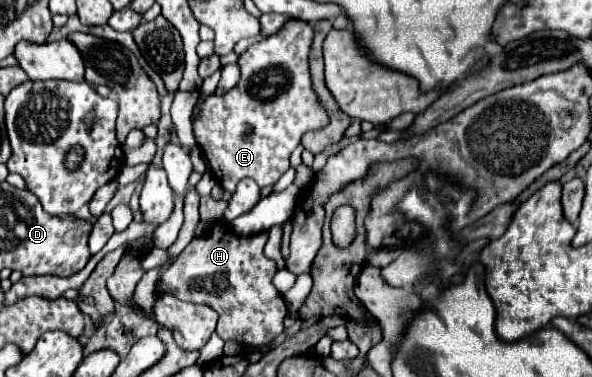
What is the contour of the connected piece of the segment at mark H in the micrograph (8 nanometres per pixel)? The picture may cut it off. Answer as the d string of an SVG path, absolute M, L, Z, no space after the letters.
M214 222L210 228L208 236L200 236L194 238L184 252L176 258L174 264L170 264L160 280L156 282L156 296L160 294L172 294L178 300L184 302L194 302L194 304L206 304L210 308L214 308L218 312L218 326L216 326L216 334L228 342L238 342L238 344L248 344L248 346L262 346L262 344L270 344L278 334L282 334L284 326L282 320L288 314L286 302L282 298L282 294L278 294L278 290L272 284L272 276L276 274L276 262L264 256L264 244L268 240L268 232L260 232L260 234L252 234L252 236L240 236L236 238L230 230L224 230L224 226L220 222Z

